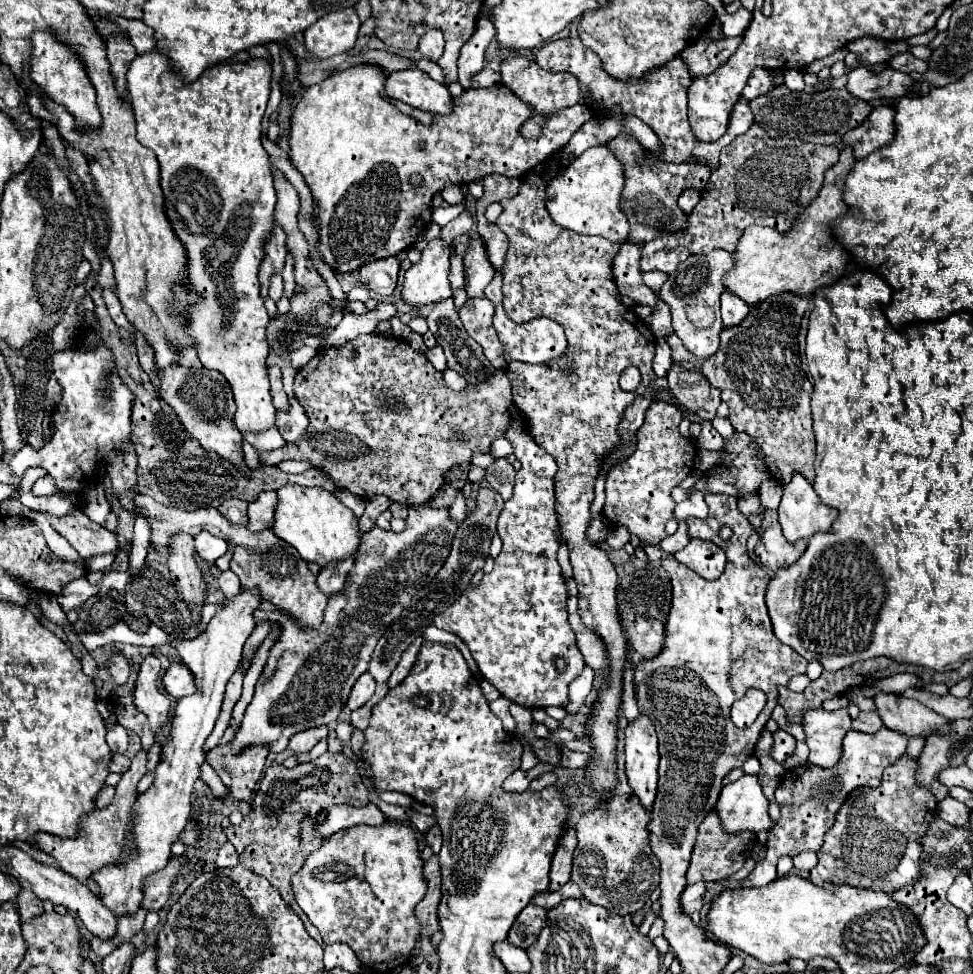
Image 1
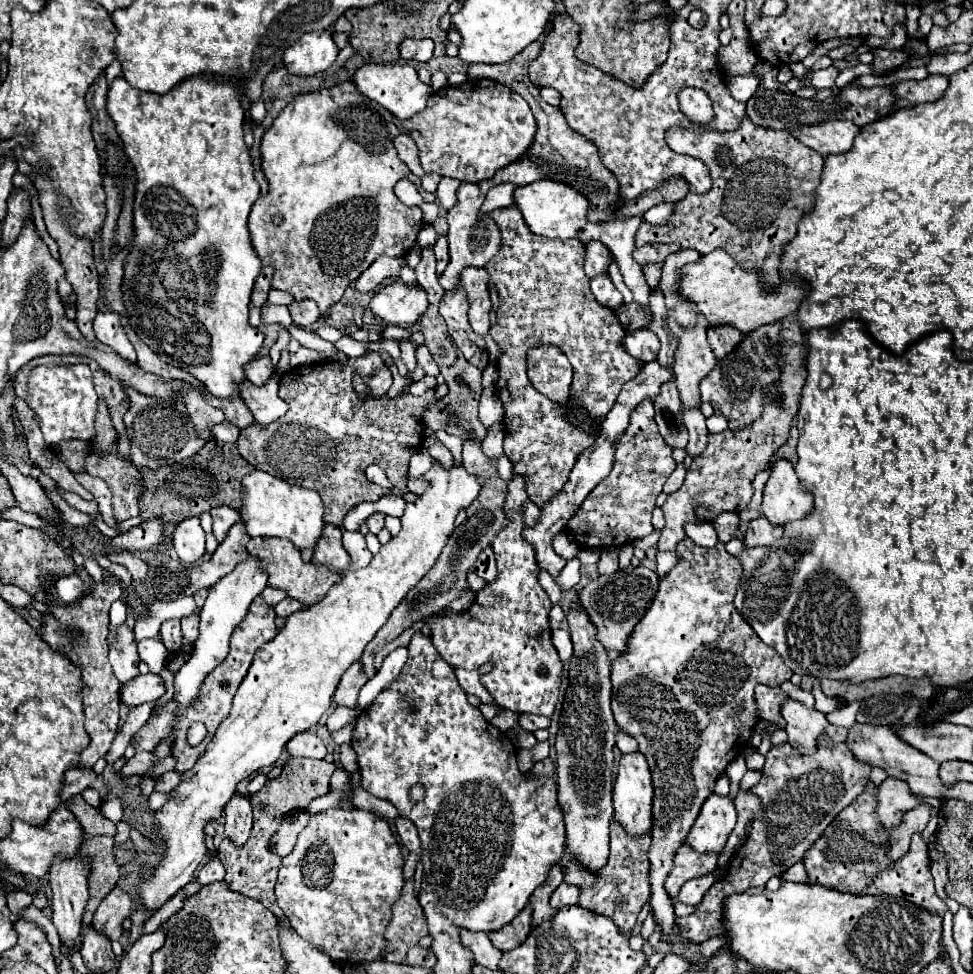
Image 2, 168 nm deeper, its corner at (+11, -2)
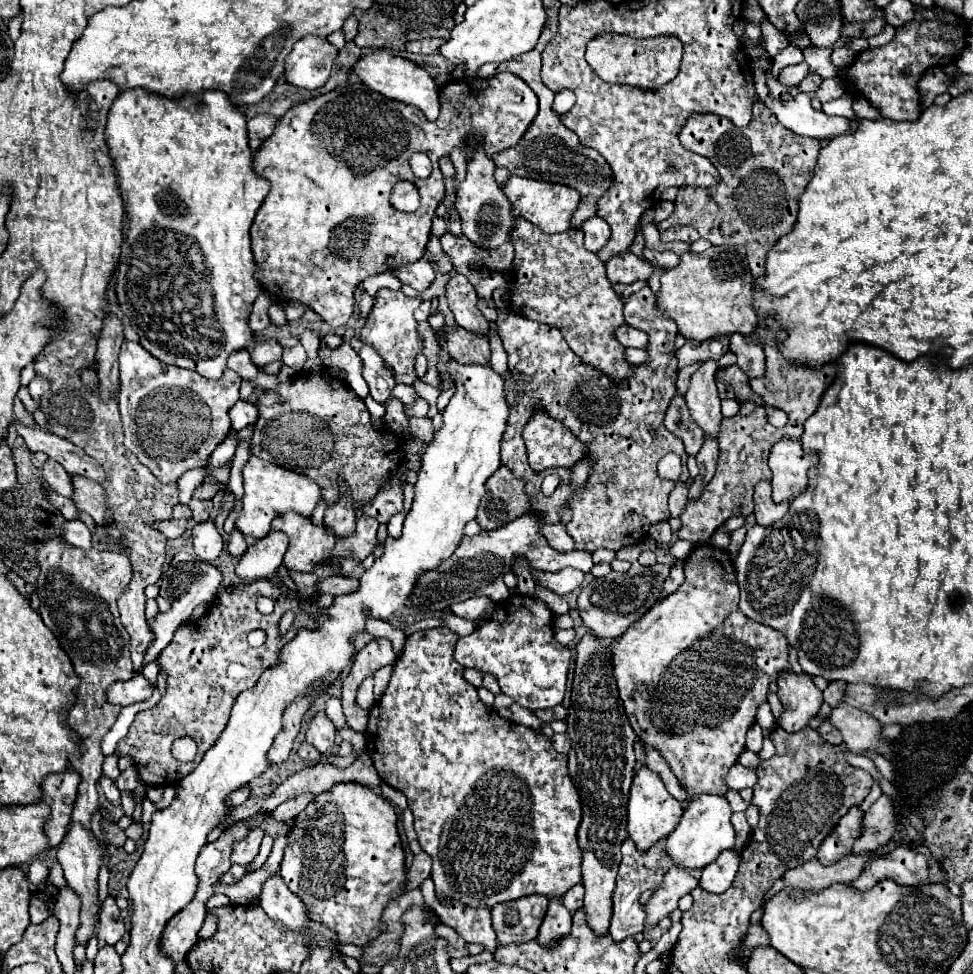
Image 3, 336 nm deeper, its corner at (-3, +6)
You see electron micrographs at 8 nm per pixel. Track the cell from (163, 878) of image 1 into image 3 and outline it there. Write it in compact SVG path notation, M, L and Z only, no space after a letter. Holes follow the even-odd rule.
M107 898L103 904L101 904L101 912L99 912L99 934L97 934L97 940L99 940L99 948L103 946L115 946L123 934L125 934L125 924L123 924L123 918L119 916L119 908L115 904L115 898Z

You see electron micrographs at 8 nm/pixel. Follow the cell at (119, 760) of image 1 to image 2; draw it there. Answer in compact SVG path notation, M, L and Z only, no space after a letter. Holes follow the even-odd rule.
M71 768L65 772L65 784L63 784L63 802L67 802L71 796L81 794L89 784L97 780L97 774L91 768Z

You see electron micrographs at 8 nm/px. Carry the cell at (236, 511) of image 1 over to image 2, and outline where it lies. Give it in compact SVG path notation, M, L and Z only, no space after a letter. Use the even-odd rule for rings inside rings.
M217 506L211 510L213 516L213 534L217 538L217 542L221 542L225 538L225 534L229 532L229 528L241 518L237 510L229 508L229 506Z

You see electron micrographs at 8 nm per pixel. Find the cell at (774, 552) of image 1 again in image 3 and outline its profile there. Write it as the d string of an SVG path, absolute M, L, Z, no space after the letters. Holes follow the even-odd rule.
M759 482L755 486L753 500L755 500L755 518L757 518L759 526L771 526L775 520L783 518L789 508L789 502L775 504L771 500L771 484L769 482Z

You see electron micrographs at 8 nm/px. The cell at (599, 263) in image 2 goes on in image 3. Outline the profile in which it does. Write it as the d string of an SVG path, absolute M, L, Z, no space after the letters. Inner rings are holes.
M593 216L591 220L585 220L583 222L583 234L585 234L585 248L591 250L591 252L599 252L601 246L607 242L607 238L611 236L611 228L609 224L599 218L599 216Z

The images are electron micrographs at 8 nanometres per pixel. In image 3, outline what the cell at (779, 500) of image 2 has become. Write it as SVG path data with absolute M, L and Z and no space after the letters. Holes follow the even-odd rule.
M783 438L769 452L769 468L773 472L773 502L793 500L807 488L807 470L815 466L813 458L803 452L799 440Z

